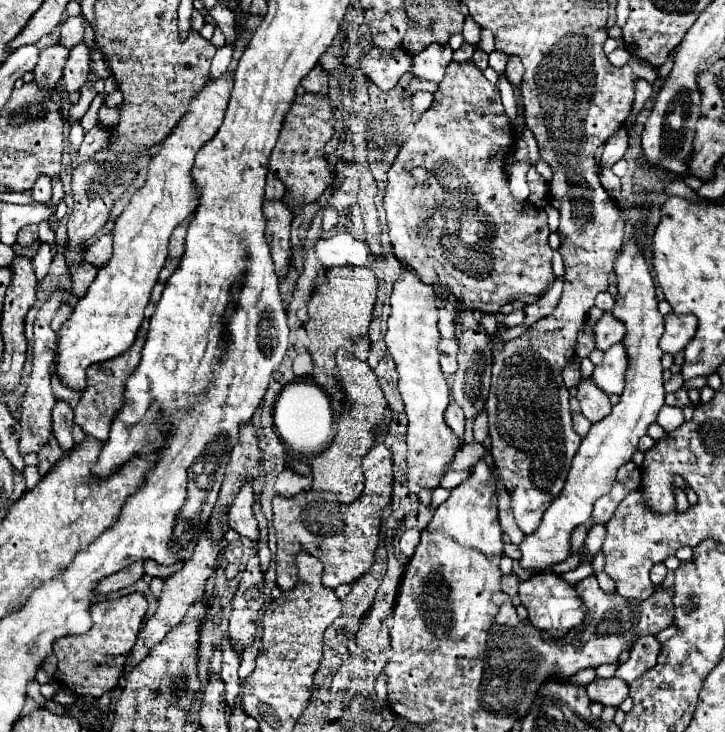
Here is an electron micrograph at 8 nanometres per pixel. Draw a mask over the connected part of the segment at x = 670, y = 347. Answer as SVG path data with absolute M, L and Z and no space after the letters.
M675 313L667 315L665 333L659 341L661 351L669 355L679 353L691 341L691 335L695 335L695 327L697 327L697 319L693 315L675 315Z

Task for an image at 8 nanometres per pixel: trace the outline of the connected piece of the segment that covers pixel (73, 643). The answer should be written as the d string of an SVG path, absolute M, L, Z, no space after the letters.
M131 593L113 601L101 601L91 607L93 627L77 637L63 637L57 639L53 645L53 651L59 659L57 665L57 681L61 681L67 689L71 689L75 695L93 695L101 697L109 691L113 691L123 677L125 671L125 659L131 653L137 633L143 625L143 617L147 611L147 601L141 593Z

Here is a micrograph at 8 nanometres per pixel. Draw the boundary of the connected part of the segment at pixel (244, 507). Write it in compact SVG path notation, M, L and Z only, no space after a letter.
M245 483L245 487L239 491L235 503L229 509L229 527L237 531L241 537L247 537L251 541L259 541L259 523L253 513L253 489L251 483Z

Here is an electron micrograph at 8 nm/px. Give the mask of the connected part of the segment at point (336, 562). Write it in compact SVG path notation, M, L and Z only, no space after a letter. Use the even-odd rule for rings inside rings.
M375 445L361 463L365 475L365 489L361 497L349 505L335 505L325 501L321 491L303 491L295 497L273 497L273 525L277 531L277 585L281 591L295 587L295 557L305 551L315 555L323 563L323 585L339 587L363 577L373 561L379 545L379 527L385 507L391 503L393 485L393 459L385 445ZM281 581L281 583L279 583Z

